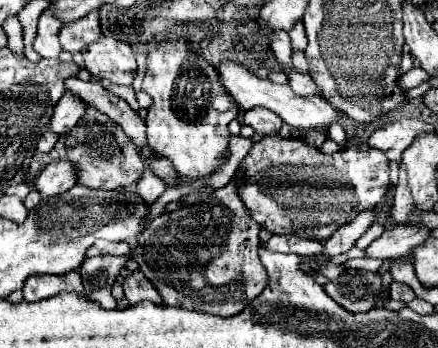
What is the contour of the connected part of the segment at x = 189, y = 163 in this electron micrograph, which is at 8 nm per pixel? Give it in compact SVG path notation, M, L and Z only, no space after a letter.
M167 39L159 41L149 53L145 63L145 77L141 91L149 93L153 97L153 105L147 109L147 141L153 153L167 157L173 161L181 181L179 185L185 185L189 181L201 179L205 175L211 175L215 169L219 169L225 161L221 159L223 153L229 147L229 123L239 115L239 107L235 99L221 87L219 83L219 71L215 65L199 57L191 43L185 39Z

